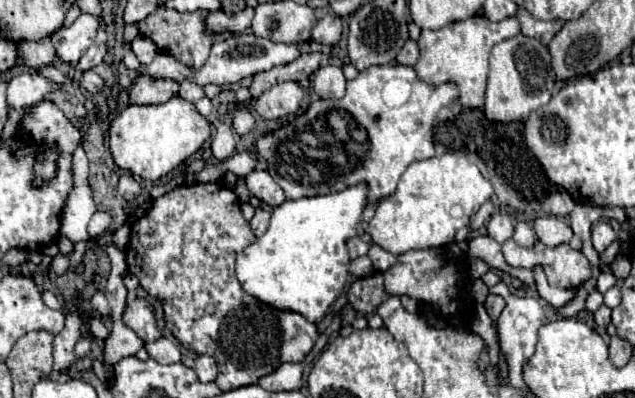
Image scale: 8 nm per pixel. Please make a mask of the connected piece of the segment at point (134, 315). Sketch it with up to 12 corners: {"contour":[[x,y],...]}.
{"contour":[[135,298],[123,322],[143,342],[161,338],[147,300]]}

